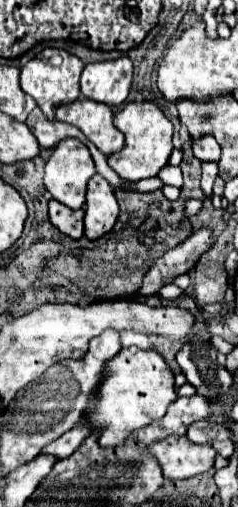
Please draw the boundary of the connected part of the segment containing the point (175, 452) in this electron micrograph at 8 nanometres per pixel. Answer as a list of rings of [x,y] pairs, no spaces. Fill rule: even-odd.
[[[177,434],[157,440],[149,450],[159,460],[163,476],[167,480],[183,480],[207,472],[213,468],[217,456],[217,450],[213,446],[193,444],[187,440],[187,436]]]

